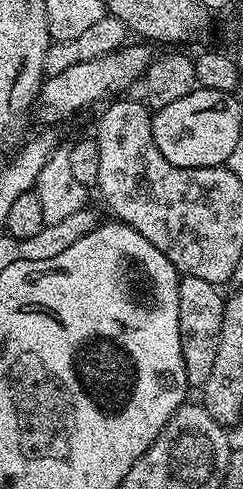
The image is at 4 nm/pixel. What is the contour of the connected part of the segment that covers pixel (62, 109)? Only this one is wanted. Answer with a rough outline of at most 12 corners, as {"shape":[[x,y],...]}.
{"shape":[[145,43],[46,76],[32,109],[62,124],[137,85]]}

